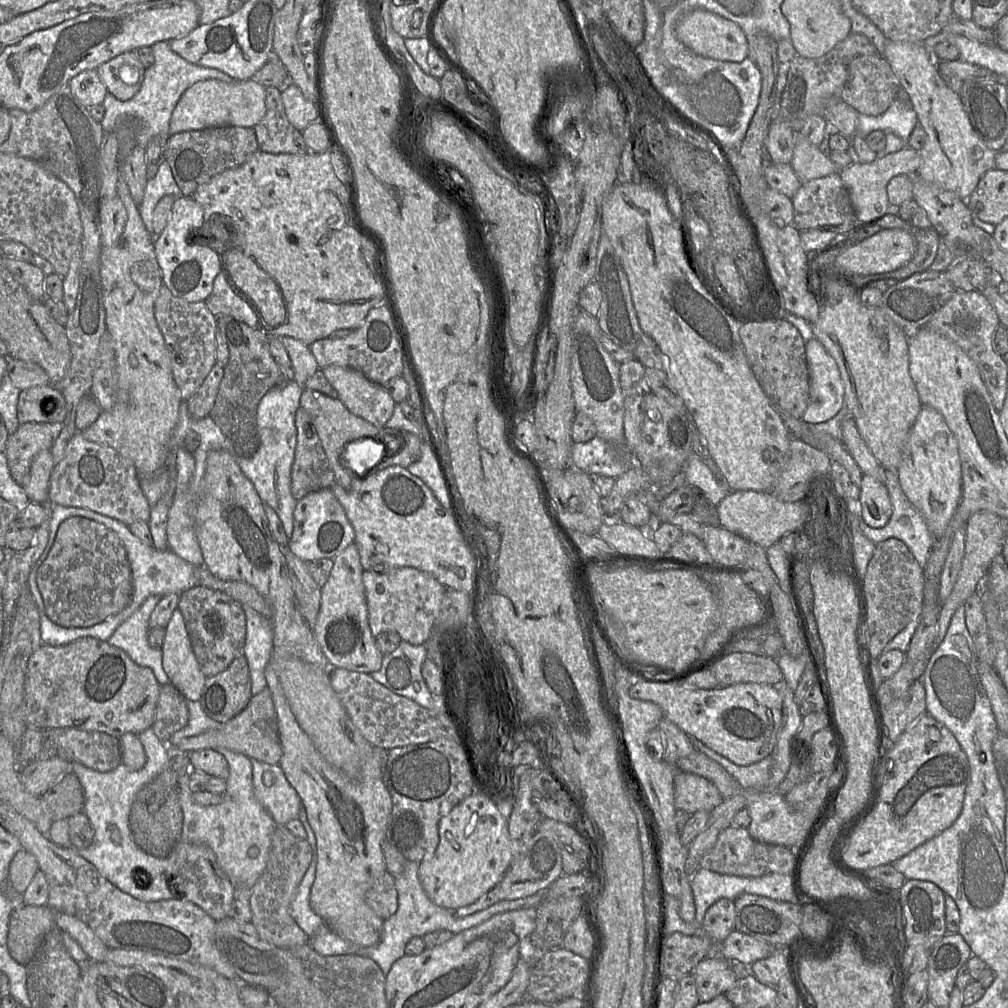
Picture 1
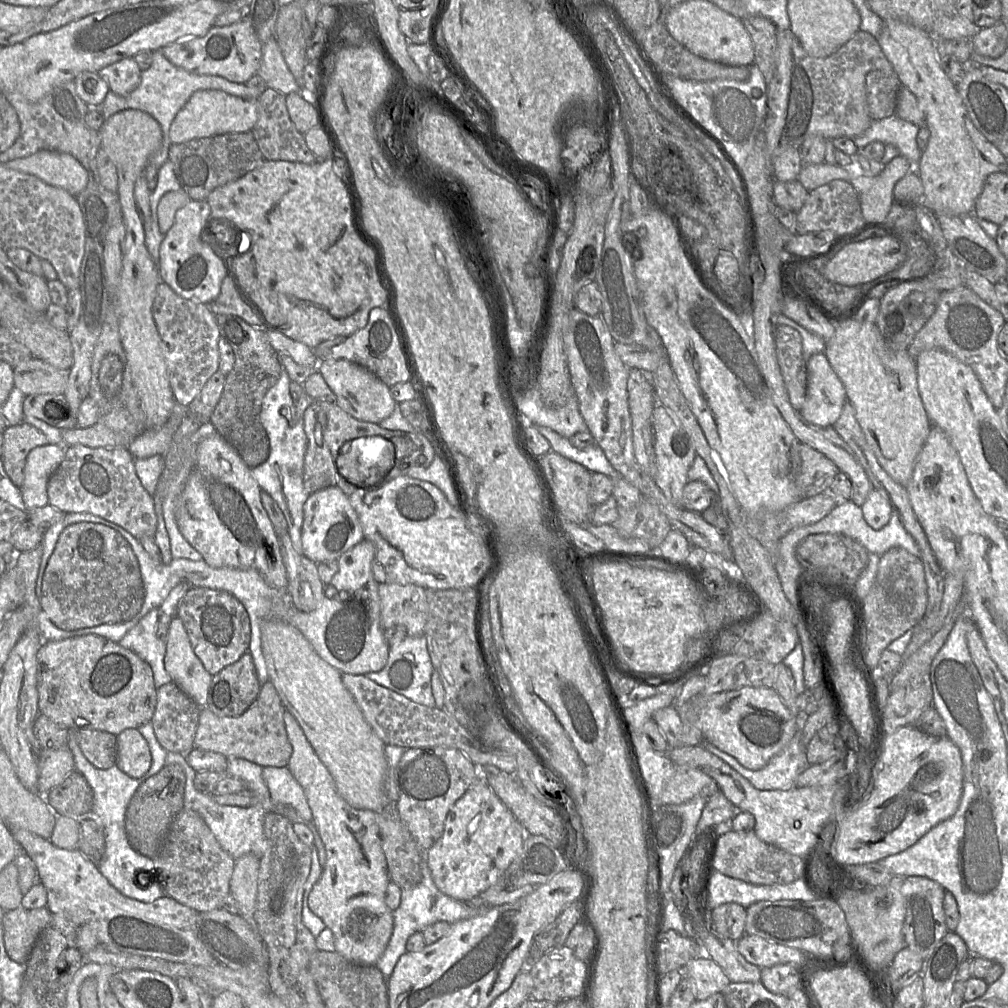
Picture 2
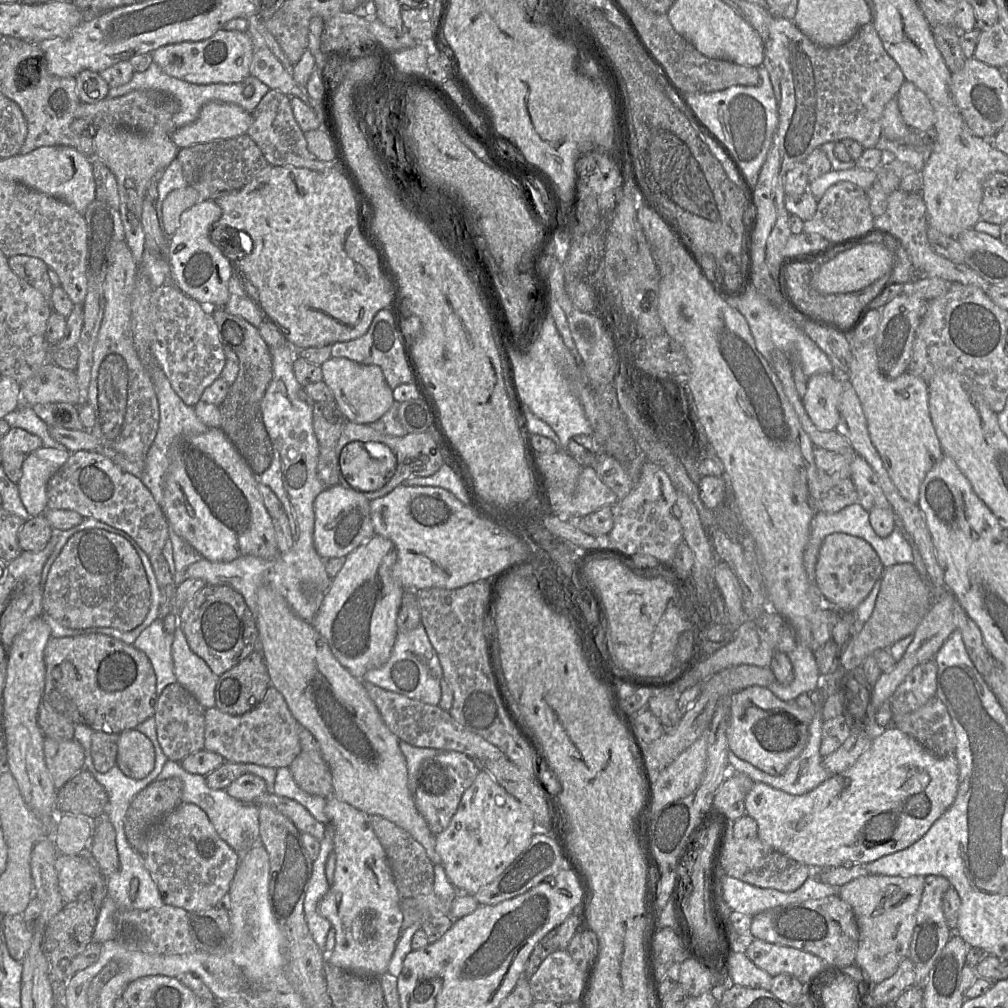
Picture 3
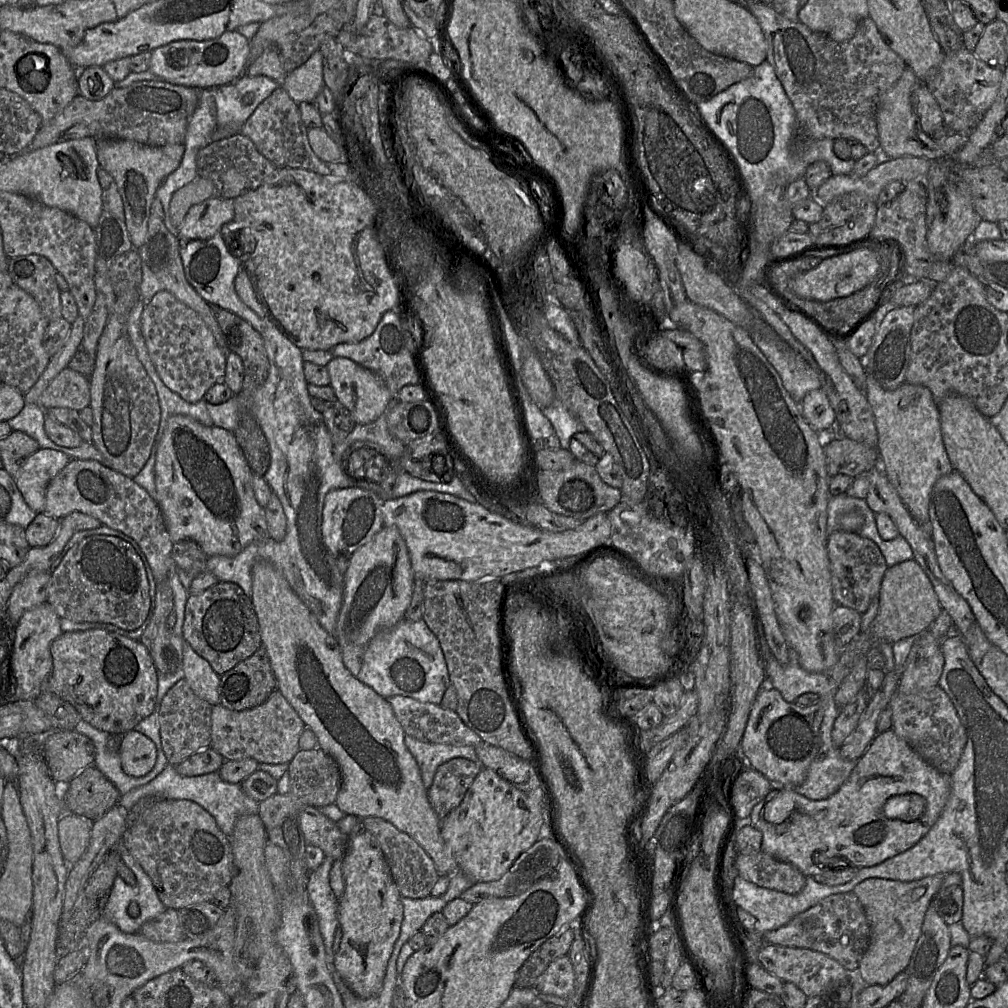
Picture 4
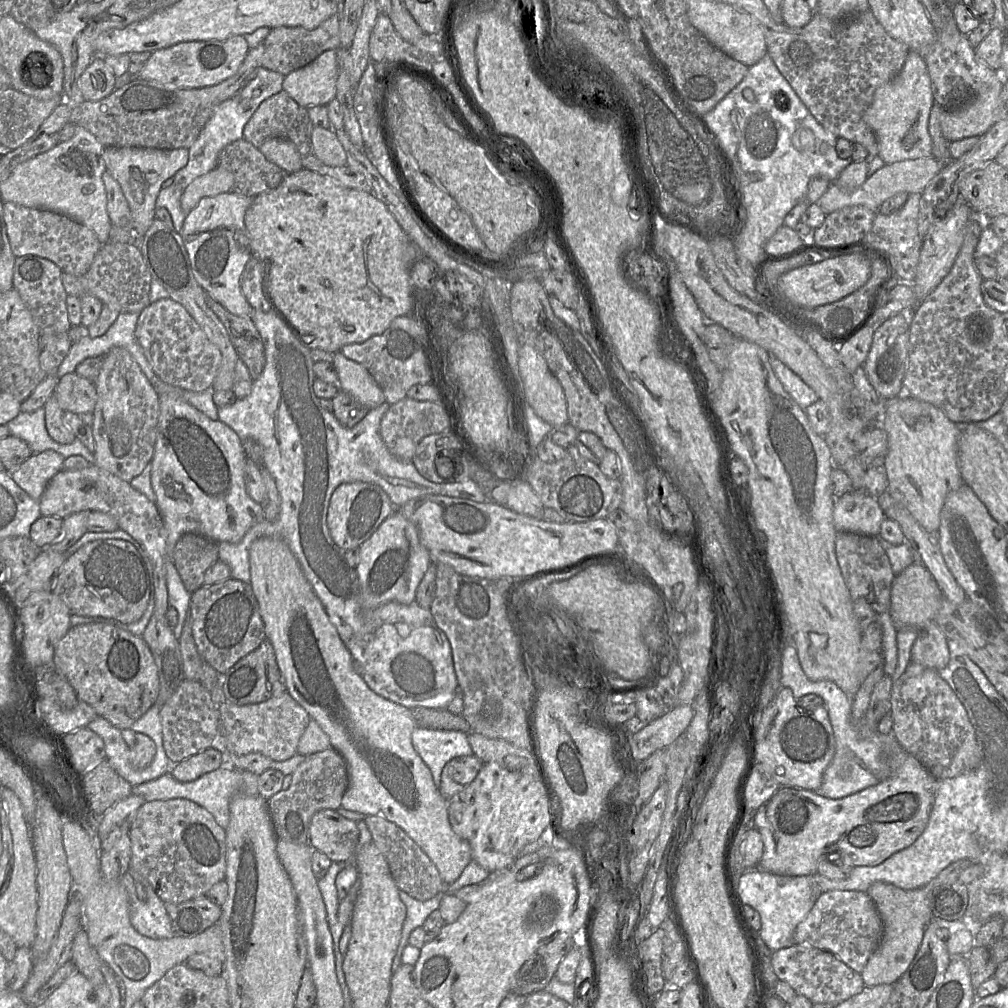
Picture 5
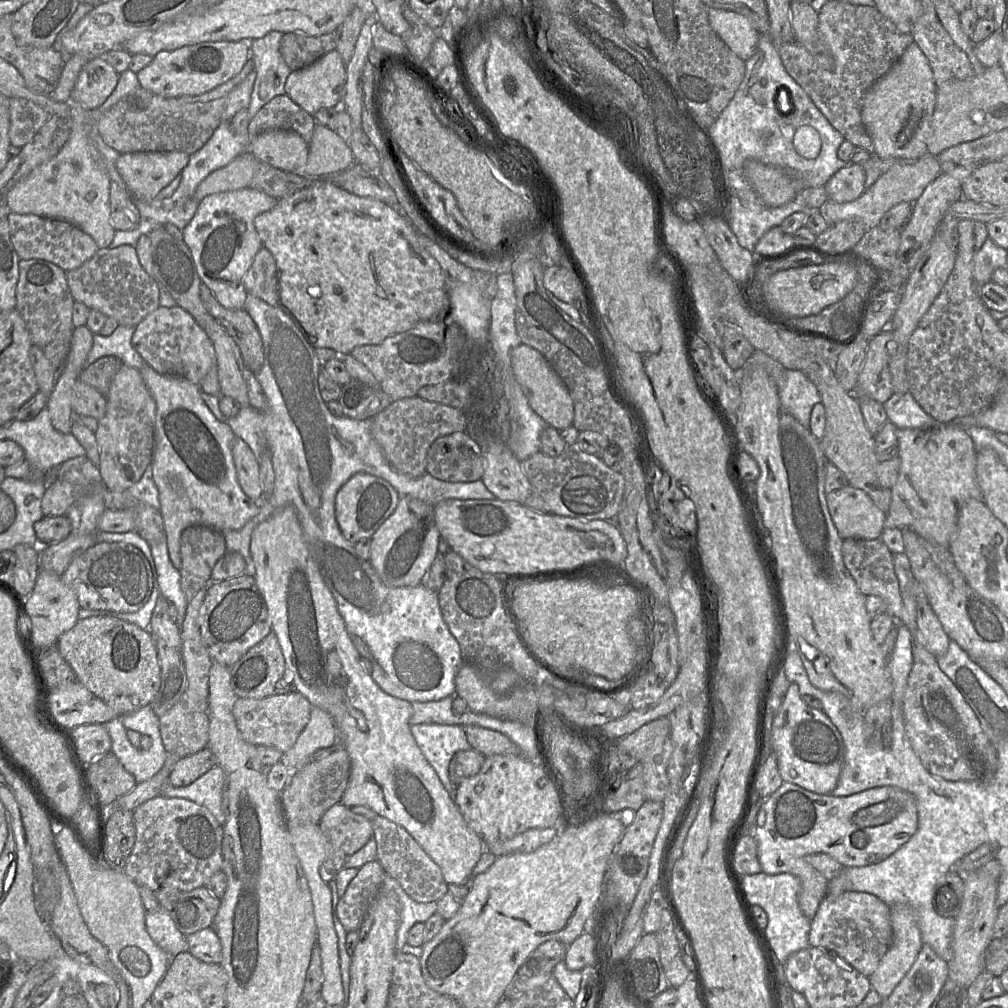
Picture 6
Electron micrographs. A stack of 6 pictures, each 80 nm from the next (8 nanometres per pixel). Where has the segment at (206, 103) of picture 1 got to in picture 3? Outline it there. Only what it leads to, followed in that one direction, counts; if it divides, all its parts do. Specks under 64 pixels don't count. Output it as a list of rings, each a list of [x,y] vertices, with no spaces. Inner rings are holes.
[[[212,101],[202,107],[195,121],[175,128],[170,138],[176,146],[183,148],[247,134],[251,122],[252,113],[239,105]]]

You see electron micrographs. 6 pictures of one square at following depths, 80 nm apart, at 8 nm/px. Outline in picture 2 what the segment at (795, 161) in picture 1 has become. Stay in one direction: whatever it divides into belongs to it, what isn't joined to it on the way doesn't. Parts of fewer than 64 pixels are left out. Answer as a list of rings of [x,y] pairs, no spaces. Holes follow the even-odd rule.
[[[854,157],[852,166],[831,165],[826,162],[815,165],[804,165],[798,175],[798,181],[808,190],[812,191],[833,180],[850,181],[853,177],[865,175],[865,171]]]

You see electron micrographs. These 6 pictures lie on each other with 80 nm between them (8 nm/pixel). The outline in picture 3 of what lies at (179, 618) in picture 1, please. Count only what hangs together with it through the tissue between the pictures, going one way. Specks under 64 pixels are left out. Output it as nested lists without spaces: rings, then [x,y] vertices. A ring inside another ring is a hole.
[[[180,626],[172,635],[171,658],[176,683],[185,688],[204,709],[214,708],[215,686],[219,676],[191,651]]]

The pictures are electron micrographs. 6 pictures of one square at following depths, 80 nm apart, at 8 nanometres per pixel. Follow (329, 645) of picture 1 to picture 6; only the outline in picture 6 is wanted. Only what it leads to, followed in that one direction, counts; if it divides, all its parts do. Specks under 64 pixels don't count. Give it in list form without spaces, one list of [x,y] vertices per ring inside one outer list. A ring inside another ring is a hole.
[[[403,496],[394,512],[370,538],[368,561],[388,587],[413,587],[422,583],[438,554],[440,533],[435,524],[434,506],[419,499]]]

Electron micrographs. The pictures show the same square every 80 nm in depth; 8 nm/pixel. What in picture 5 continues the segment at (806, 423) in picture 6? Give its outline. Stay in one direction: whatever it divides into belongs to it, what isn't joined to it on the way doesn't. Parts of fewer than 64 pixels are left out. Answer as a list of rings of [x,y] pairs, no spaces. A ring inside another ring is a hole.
[[[769,353],[769,360],[783,389],[803,411],[819,399],[816,392],[778,358]]]

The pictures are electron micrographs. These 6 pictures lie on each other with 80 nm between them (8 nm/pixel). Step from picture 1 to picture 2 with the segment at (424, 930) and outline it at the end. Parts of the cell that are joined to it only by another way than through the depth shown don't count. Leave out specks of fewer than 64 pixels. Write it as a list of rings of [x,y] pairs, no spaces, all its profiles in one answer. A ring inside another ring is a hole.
[[[426,856],[421,861],[422,880],[412,888],[401,889],[401,902],[399,907],[393,911],[393,932],[389,943],[376,963],[378,969],[389,977],[400,957],[406,953],[406,943],[411,935],[416,932],[422,932],[427,926],[437,922],[446,921],[451,924],[480,916],[489,911],[490,906],[483,904],[480,906],[470,906],[466,902],[455,900],[442,892],[436,887],[431,872],[426,863]]]

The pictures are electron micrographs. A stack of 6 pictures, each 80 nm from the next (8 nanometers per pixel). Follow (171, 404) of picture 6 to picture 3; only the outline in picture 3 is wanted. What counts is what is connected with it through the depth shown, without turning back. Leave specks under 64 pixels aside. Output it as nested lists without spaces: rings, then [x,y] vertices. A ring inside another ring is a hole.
[[[209,427],[199,435],[174,438],[168,450],[161,509],[174,533],[208,561],[231,562],[246,555],[271,559],[279,555],[273,520],[263,504],[258,479],[220,428]]]

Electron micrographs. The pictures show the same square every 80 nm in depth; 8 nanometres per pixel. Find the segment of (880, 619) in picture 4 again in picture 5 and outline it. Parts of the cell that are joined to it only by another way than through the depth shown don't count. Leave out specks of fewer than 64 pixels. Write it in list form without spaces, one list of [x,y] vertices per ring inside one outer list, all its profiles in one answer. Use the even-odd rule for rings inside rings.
[[[914,561],[895,575],[891,586],[889,614],[897,630],[904,627],[920,628],[936,619],[942,594],[929,571],[921,562]]]

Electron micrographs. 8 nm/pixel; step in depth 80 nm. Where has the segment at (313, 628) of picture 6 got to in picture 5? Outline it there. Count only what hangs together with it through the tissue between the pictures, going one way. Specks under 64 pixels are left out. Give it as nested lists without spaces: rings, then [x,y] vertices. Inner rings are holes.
[[[267,536],[254,540],[249,550],[249,566],[249,584],[259,606],[265,637],[274,648],[286,692],[319,724],[328,735],[331,747],[346,761],[348,786],[341,807],[366,816],[382,816],[395,823],[428,855],[444,883],[453,883],[472,861],[471,848],[468,841],[453,831],[448,818],[448,801],[440,794],[431,771],[412,745],[411,734],[417,725],[411,709],[372,691],[355,670],[351,652],[284,541]]]

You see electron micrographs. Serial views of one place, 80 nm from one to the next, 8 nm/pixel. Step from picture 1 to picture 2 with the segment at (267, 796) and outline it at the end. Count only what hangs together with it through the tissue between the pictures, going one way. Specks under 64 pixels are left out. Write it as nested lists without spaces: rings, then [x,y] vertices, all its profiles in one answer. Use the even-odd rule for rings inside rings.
[[[263,767],[262,778],[273,803],[291,806],[303,822],[312,822],[304,791],[287,767]]]

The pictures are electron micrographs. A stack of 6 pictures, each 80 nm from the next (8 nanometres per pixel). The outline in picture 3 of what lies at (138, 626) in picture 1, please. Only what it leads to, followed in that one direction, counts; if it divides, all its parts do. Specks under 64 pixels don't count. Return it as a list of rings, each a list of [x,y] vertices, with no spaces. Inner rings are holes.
[[[157,618],[139,634],[132,644],[145,653],[153,667],[156,676],[156,704],[164,688],[176,683],[171,658],[172,641],[173,635],[164,631],[162,620]]]

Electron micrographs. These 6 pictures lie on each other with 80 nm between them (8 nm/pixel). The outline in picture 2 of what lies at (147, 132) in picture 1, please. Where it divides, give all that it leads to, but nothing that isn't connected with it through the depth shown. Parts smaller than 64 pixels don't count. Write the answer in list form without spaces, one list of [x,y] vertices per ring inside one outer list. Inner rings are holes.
[[[160,49],[153,51],[153,59],[150,67],[141,72],[141,81],[138,87],[127,96],[119,96],[111,90],[101,104],[101,111],[104,120],[111,115],[126,109],[136,109],[150,114],[160,124],[163,139],[160,148],[156,151],[170,147],[169,130],[173,119],[179,110],[185,105],[190,96],[198,90],[221,90],[228,94],[238,96],[247,100],[257,100],[265,91],[263,87],[248,87],[246,83],[231,82],[221,76],[199,75],[188,72],[182,68],[173,65],[165,58]]]

